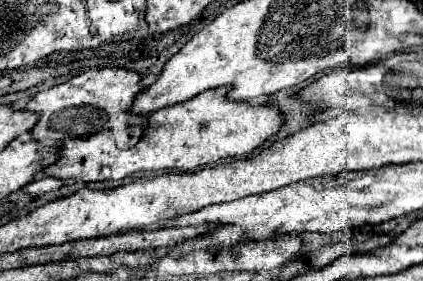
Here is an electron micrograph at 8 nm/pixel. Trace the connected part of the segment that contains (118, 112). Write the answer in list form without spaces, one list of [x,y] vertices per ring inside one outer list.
[[[93,69],[47,91],[39,91],[23,107],[25,111],[39,115],[39,121],[29,131],[31,139],[45,141],[45,145],[55,145],[67,137],[89,137],[93,133],[111,131],[117,145],[129,145],[127,133],[131,133],[133,141],[137,141],[145,117],[129,113],[129,107],[133,97],[143,89],[139,81],[141,77],[135,71]]]

